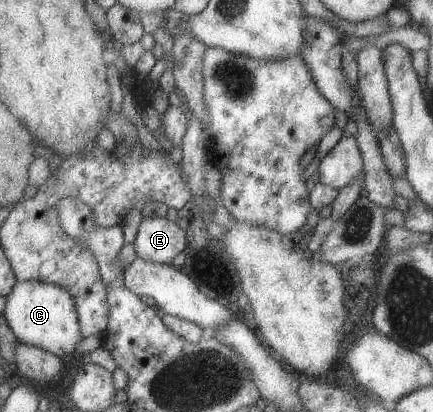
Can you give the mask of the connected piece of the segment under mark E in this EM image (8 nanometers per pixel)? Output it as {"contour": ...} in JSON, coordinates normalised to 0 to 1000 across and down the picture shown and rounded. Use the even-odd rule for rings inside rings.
{"contour":[[[337,527],[319,546],[307,595],[314,621],[353,638],[395,641],[427,604],[430,578],[406,539],[381,527]]]}

